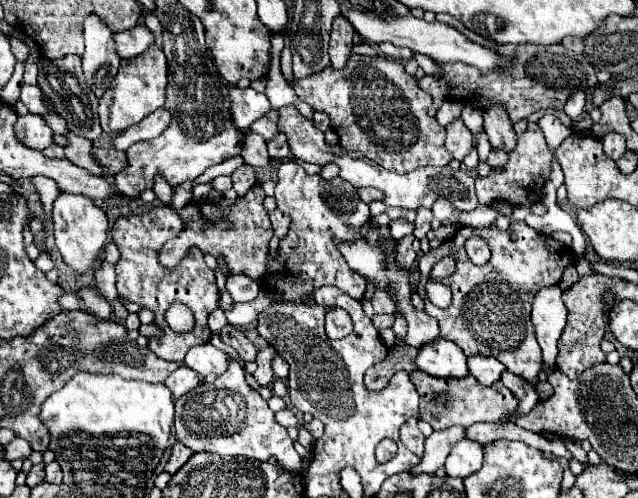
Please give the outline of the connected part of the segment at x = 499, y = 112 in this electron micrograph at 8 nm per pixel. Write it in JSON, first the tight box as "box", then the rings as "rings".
{"box":[484,106,516,152],"rings":[[[490,106],[490,110],[484,112],[484,130],[492,148],[500,148],[504,152],[512,152],[516,148],[516,132],[502,106]]]}

